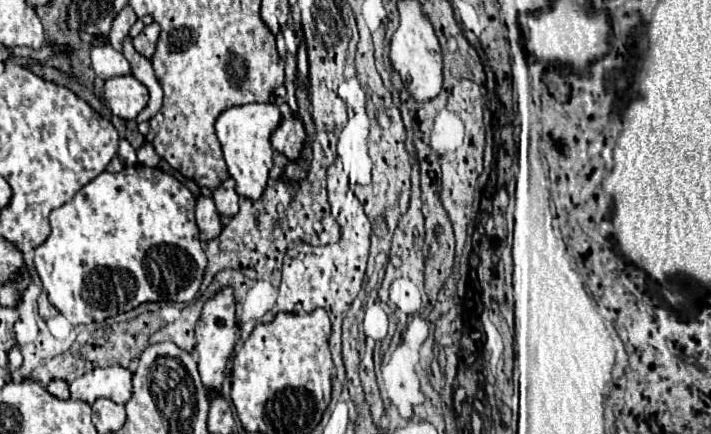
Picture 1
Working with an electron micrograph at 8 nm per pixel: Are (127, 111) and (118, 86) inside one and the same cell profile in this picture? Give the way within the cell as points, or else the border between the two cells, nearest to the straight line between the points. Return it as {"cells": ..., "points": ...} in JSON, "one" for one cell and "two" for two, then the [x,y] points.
{"cells":"one","points":[[124,100]]}

